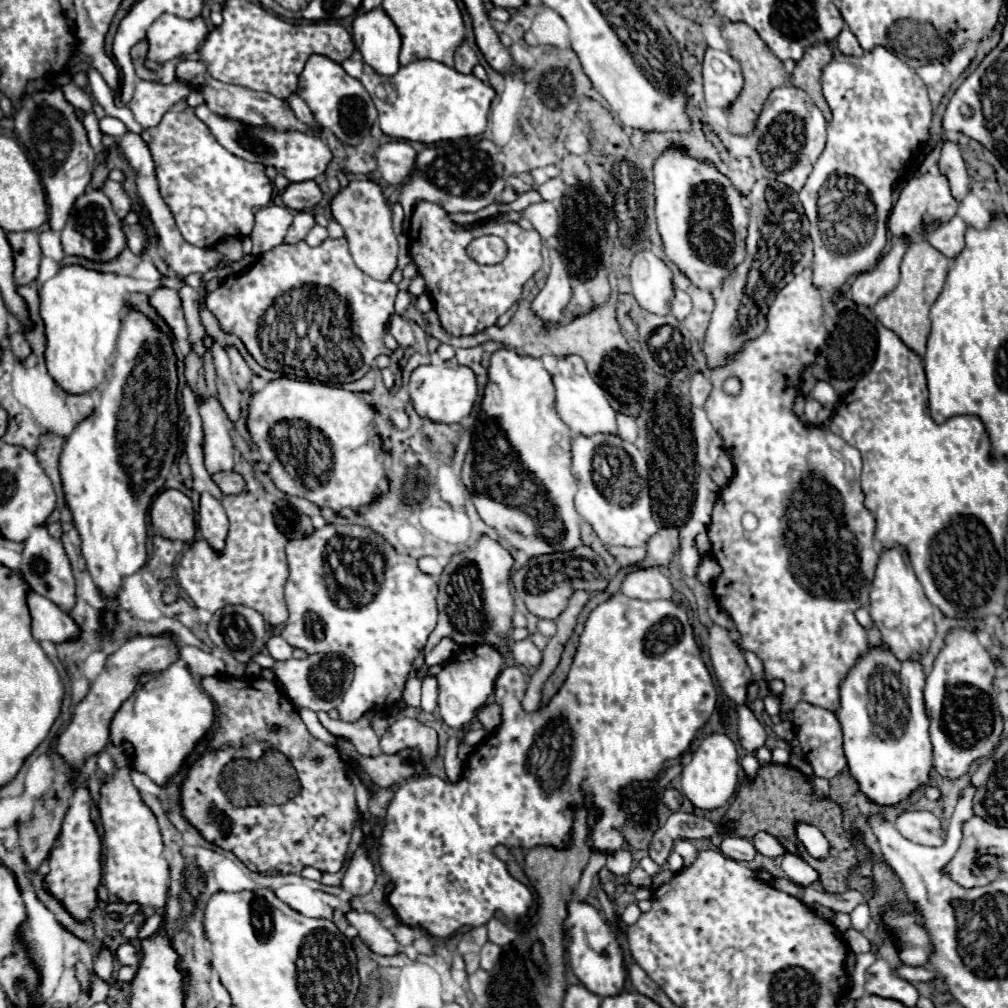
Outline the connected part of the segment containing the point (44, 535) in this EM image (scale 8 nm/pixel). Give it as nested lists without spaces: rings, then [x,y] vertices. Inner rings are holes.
[[[38,526],[28,540],[24,542],[24,552],[22,552],[22,564],[20,564],[20,572],[26,578],[26,582],[30,584],[30,588],[38,594],[42,594],[44,598],[52,600],[60,610],[70,612],[76,604],[76,596],[74,596],[74,576],[72,576],[72,568],[68,562],[68,556],[64,554],[62,542],[52,538],[46,530],[46,526]]]

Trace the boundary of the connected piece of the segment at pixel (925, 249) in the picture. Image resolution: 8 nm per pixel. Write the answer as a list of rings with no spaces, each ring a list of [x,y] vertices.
[[[926,240],[912,242],[900,264],[898,286],[884,298],[880,298],[878,304],[874,306],[874,314],[878,316],[878,320],[896,336],[900,336],[900,340],[920,356],[926,354],[926,340],[930,336],[928,312],[944,286],[946,274],[948,274],[948,258],[940,250],[936,250]]]

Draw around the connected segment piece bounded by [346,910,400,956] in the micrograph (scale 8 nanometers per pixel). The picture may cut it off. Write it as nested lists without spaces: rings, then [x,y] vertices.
[[[354,910],[354,912],[348,912],[346,918],[358,930],[358,936],[372,952],[382,954],[382,956],[394,956],[400,952],[396,938],[380,924],[376,916]]]

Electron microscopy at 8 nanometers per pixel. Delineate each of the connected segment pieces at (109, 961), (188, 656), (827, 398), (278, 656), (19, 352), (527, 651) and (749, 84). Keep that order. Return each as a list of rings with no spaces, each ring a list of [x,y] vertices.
[[[102,944],[100,954],[98,954],[96,962],[94,962],[94,972],[96,972],[96,976],[98,976],[98,978],[102,978],[102,980],[110,982],[110,980],[112,980],[112,966],[114,966],[112,952],[108,950],[108,946],[104,946],[104,944]]]
[[[178,646],[178,656],[188,664],[190,672],[200,676],[220,676],[224,674],[224,662],[210,652],[192,646]]]
[[[818,382],[812,390],[812,396],[822,404],[822,406],[828,406],[830,410],[836,408],[838,404],[838,394],[834,392],[834,388],[828,384],[828,382]]]
[[[272,636],[266,642],[266,648],[268,648],[268,652],[270,652],[270,656],[274,660],[288,660],[288,658],[292,658],[292,650],[294,650],[282,636]]]
[[[16,332],[16,334],[10,336],[10,346],[12,346],[12,354],[14,354],[14,358],[20,360],[20,362],[24,362],[24,360],[32,354],[30,344],[28,344],[28,340],[24,338],[22,332]]]
[[[530,638],[514,642],[510,646],[510,654],[514,656],[514,660],[520,666],[526,666],[526,668],[536,668],[540,664],[540,658],[542,658],[542,652],[532,644]]]
[[[724,22],[722,24],[722,38],[728,42],[730,46],[730,54],[732,58],[736,58],[742,66],[742,76],[744,76],[744,88],[738,94],[738,98],[730,104],[730,108],[726,110],[728,122],[730,122],[730,132],[732,134],[750,134],[752,126],[756,124],[756,114],[760,114],[768,94],[782,86],[786,72],[784,72],[784,64],[768,50],[768,46],[760,40],[760,36],[756,34],[756,30],[752,26],[748,26],[746,22]]]

